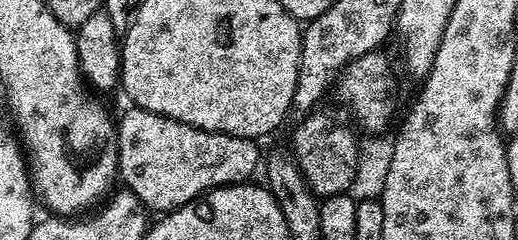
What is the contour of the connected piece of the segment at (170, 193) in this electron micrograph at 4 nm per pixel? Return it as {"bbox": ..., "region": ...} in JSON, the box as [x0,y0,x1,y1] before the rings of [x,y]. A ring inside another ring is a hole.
{"bbox":[116,105,260,213],"region":[[[132,105],[124,116],[119,116],[116,143],[120,147],[119,178],[124,179],[123,186],[132,191],[144,204],[145,208],[156,210],[156,213],[167,213],[176,207],[186,205],[191,199],[214,187],[226,187],[234,183],[243,183],[253,178],[260,151],[251,139],[237,135],[223,135],[217,131],[204,131],[201,127],[191,127],[177,119],[171,119],[158,113]]]}

